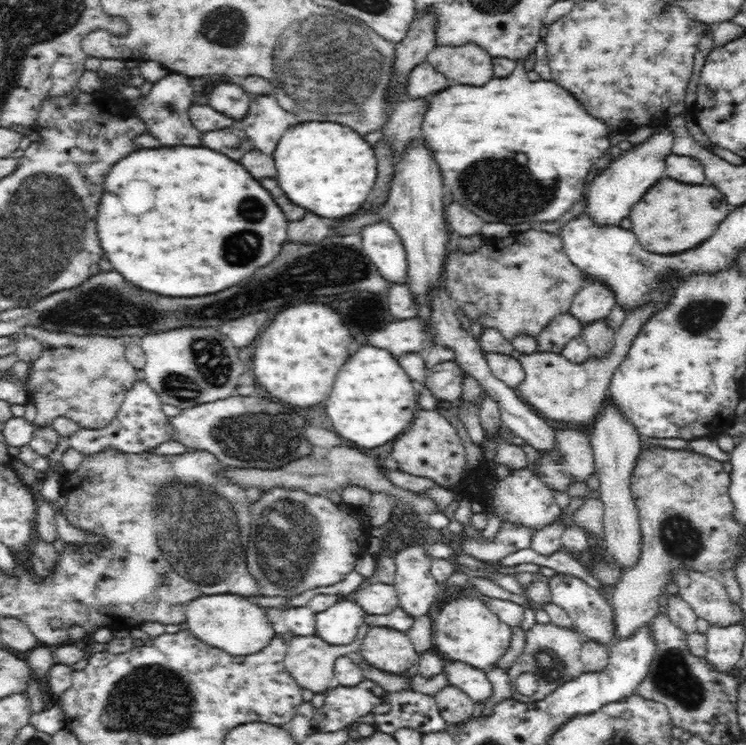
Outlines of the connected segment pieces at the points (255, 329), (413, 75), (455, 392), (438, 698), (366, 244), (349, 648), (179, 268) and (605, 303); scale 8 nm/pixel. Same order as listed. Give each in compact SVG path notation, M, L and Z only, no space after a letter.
M266 312L250 313L236 318L236 320L224 322L222 330L226 330L226 334L230 334L230 340L238 348L248 347L260 334L260 328L268 322L268 316L270 314L266 314Z
M425 61L407 75L406 94L409 98L424 98L448 86L450 82L446 76L435 70L430 62Z
M455 360L433 366L423 381L438 401L456 403L461 398L464 371Z
M448 684L433 697L442 718L450 725L463 723L474 714L474 699L457 686Z
M387 219L366 225L360 232L364 254L374 263L377 273L389 284L406 277L406 251L399 234Z
M366 623L360 626L356 638L350 644L340 644L332 646L326 641L319 640L318 636L295 636L288 640L288 650L285 654L286 670L294 677L294 680L301 686L312 692L325 692L335 685L334 665L338 657L348 654L348 652L358 652L361 650L364 636L372 627Z
M162 146L156 150L148 148L148 150L132 151L128 156L112 165L110 172L106 175L100 208L98 208L98 218L96 218L98 236L100 236L100 242L102 242L106 256L112 262L112 268L118 270L126 280L130 280L138 288L146 288L146 290L158 292L162 296L204 296L204 294L214 294L214 292L226 290L234 284L240 284L242 280L252 276L255 270L270 264L278 256L282 245L287 242L288 238L287 224L289 222L286 215L272 198L270 191L258 182L259 180L252 180L250 174L236 160L230 160L216 150L202 148L202 146L198 146L198 148L194 148L194 146Z
M590 279L574 295L569 313L585 327L595 319L605 319L615 304L615 294L602 281Z

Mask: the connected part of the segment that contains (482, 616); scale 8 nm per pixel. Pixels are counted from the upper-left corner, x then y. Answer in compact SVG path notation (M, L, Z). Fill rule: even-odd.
M463 596L443 603L433 614L432 629L437 652L474 668L485 670L498 662L500 656L508 650L512 638L512 629L490 611L480 597Z

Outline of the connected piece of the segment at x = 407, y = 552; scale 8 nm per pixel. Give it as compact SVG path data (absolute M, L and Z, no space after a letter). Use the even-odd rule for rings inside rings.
M414 540L412 546L399 548L395 558L394 588L399 608L414 620L433 610L439 582L430 568L430 558L424 554L424 540Z

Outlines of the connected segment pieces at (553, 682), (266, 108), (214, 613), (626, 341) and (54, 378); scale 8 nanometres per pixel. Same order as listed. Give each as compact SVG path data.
M550 622L549 624L534 624L525 634L525 647L518 656L516 662L508 668L508 676L512 682L518 678L519 674L530 672L536 677L538 688L532 696L524 697L520 692L514 691L513 698L526 703L542 700L545 696L553 693L559 686L562 686L570 679L578 678L584 674L584 665L580 660L580 640L579 631L574 628L566 628Z
M256 95L246 116L238 120L238 128L254 142L256 150L272 155L280 138L297 123L294 114L282 107L273 95Z
M213 594L201 596L186 606L184 627L206 645L222 649L232 657L256 654L277 636L264 607L250 601L243 594Z
M646 301L634 306L634 310L627 312L625 319L617 330L615 343L610 352L603 358L593 355L582 363L570 362L561 354L553 351L536 351L532 354L522 354L519 358L524 376L516 388L516 393L532 409L538 410L542 417L556 420L556 422L573 422L573 424L590 424L602 406L614 371L625 360L632 341L638 336L644 323L658 310L662 310L660 301Z
M24 326L21 329L22 336L32 336L44 346L44 354L40 360L32 366L30 382L24 383L28 388L28 394L36 394L36 419L32 422L36 425L51 426L56 417L66 417L77 422L85 429L99 429L116 416L125 394L136 381L136 369L128 362L125 355L127 338L122 336L100 336L99 334L70 334L69 332L50 332L37 326Z

